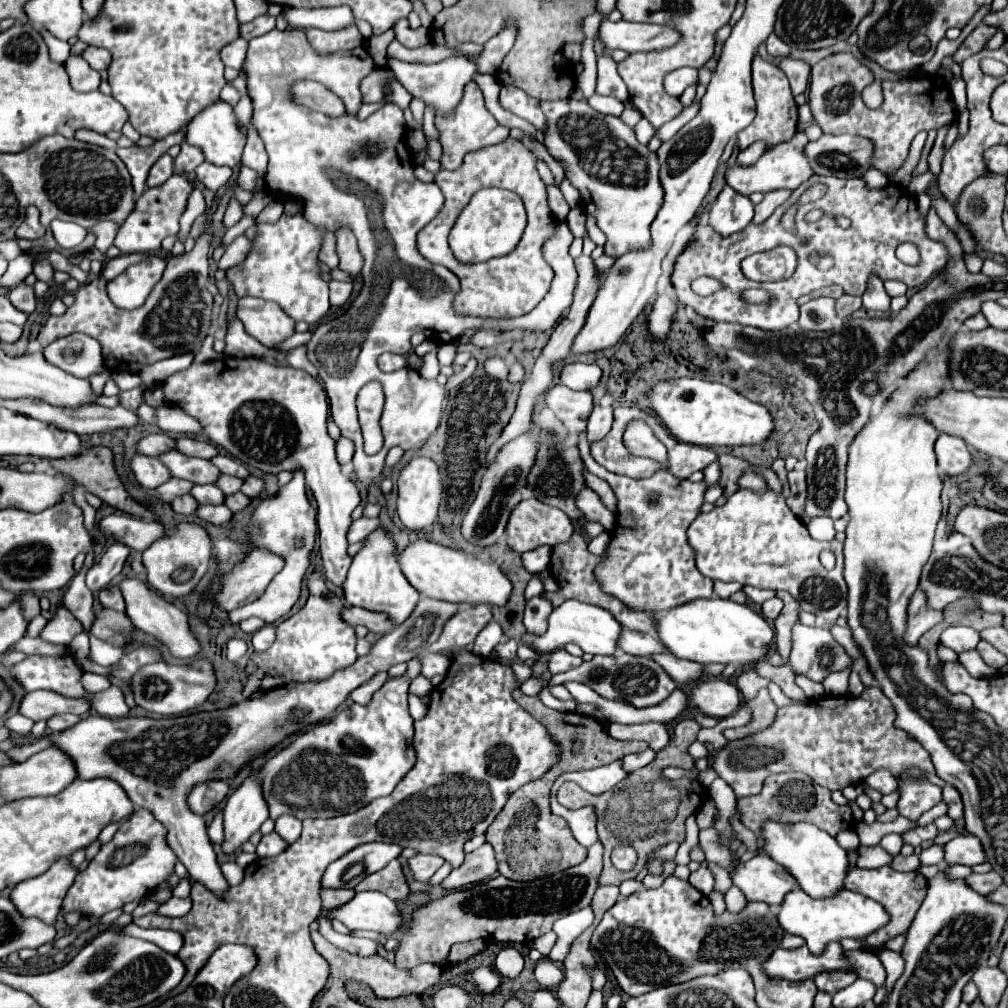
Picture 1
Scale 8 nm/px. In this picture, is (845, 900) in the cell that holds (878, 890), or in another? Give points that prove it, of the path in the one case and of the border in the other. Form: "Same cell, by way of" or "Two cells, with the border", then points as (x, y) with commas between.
Two cells, with the border (843, 888), (874, 899), (874, 901), (877, 901), (884, 907), (889, 915), (887, 925), (876, 929), (876, 932), (870, 933), (867, 937), (860, 940)

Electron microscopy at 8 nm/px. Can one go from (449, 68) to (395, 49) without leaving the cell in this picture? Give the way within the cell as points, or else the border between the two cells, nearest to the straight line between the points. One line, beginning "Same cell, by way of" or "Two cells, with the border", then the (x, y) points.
Two cells, with the border (388, 56), (408, 63), (436, 64), (440, 61), (443, 61), (444, 59), (447, 59), (448, 57), (460, 55)

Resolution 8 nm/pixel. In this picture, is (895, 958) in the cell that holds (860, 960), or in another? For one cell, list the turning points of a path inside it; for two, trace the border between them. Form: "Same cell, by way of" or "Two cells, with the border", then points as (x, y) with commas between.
Two cells, with the border (878, 955), (880, 961), (882, 962), (882, 965), (884, 966), (884, 969), (886, 970), (885, 984)

